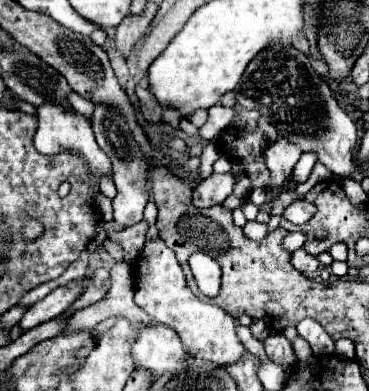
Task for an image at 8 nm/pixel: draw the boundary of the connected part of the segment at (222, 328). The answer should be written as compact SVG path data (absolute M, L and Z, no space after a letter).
M149 239L141 251L141 257L135 265L135 303L159 323L173 327L183 339L185 347L197 359L227 365L235 363L235 359L239 359L245 351L235 335L235 319L215 305L199 301L191 293L177 257L163 239Z

